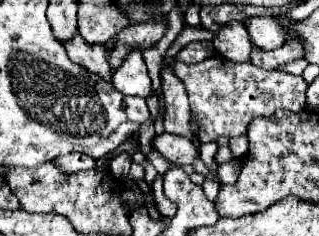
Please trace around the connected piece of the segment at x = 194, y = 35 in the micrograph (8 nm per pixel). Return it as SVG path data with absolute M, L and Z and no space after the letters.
M185 26L179 35L177 36L174 44L168 49L165 56L173 56L176 55L177 52L182 48L182 46L187 45L190 42L194 41L212 41L215 34L210 31L205 30L196 30L189 26Z

